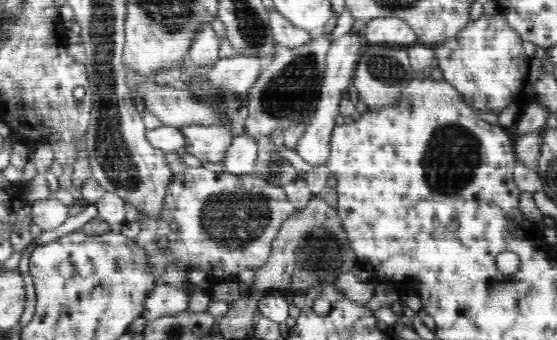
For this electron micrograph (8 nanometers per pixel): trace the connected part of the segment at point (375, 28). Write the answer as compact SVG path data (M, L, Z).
M375 17L365 25L369 44L389 44L394 47L408 47L418 42L416 33L404 18Z

